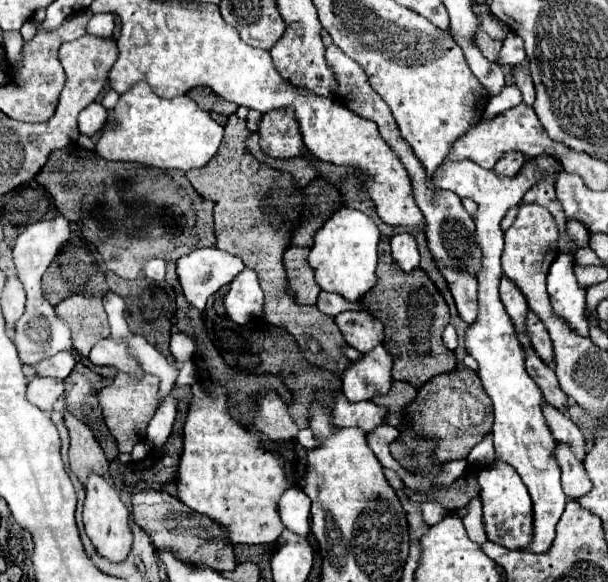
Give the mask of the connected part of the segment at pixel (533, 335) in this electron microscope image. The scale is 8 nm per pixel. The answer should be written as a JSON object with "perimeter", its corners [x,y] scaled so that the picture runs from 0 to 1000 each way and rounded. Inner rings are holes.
{"perimeter":[[[868,536],[868,550],[865,550],[865,567],[868,567],[868,581],[882,601],[882,608],[891,615],[895,625],[908,629],[911,625],[911,605],[908,605],[908,584],[901,577],[901,567],[895,564],[895,557],[885,550],[885,543],[878,536]]]}

